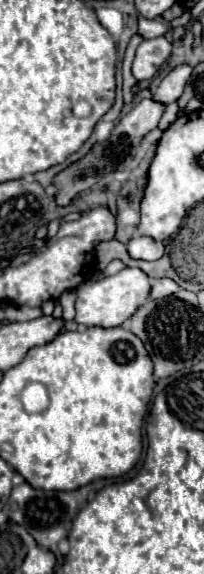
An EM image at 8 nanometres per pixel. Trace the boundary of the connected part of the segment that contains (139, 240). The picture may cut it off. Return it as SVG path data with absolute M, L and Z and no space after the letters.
M136 234L128 244L128 254L134 258L134 260L146 260L146 262L152 262L152 260L160 260L164 256L164 244L150 238L150 236L140 236Z

